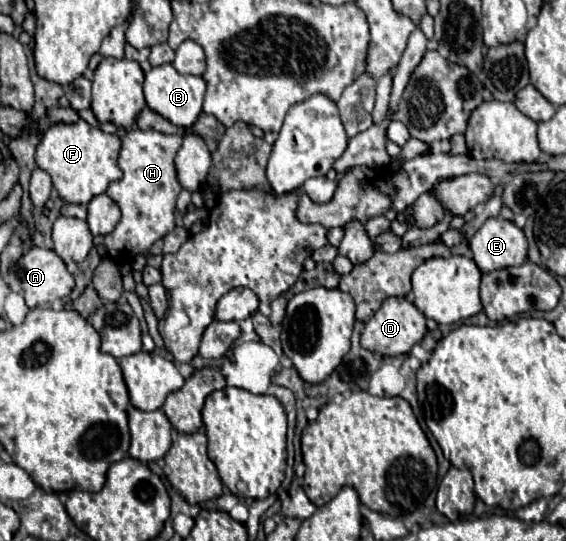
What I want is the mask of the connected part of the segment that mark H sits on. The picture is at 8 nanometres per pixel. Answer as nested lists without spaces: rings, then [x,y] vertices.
[[[132,129],[122,139],[122,149],[118,157],[118,165],[124,171],[120,181],[110,183],[106,195],[114,199],[122,211],[122,219],[112,235],[104,237],[104,245],[108,249],[108,257],[118,265],[130,263],[136,255],[148,255],[150,247],[162,239],[170,229],[174,229],[174,207],[176,197],[182,191],[176,169],[174,157],[182,145],[182,135],[166,135],[154,129],[142,131]]]

